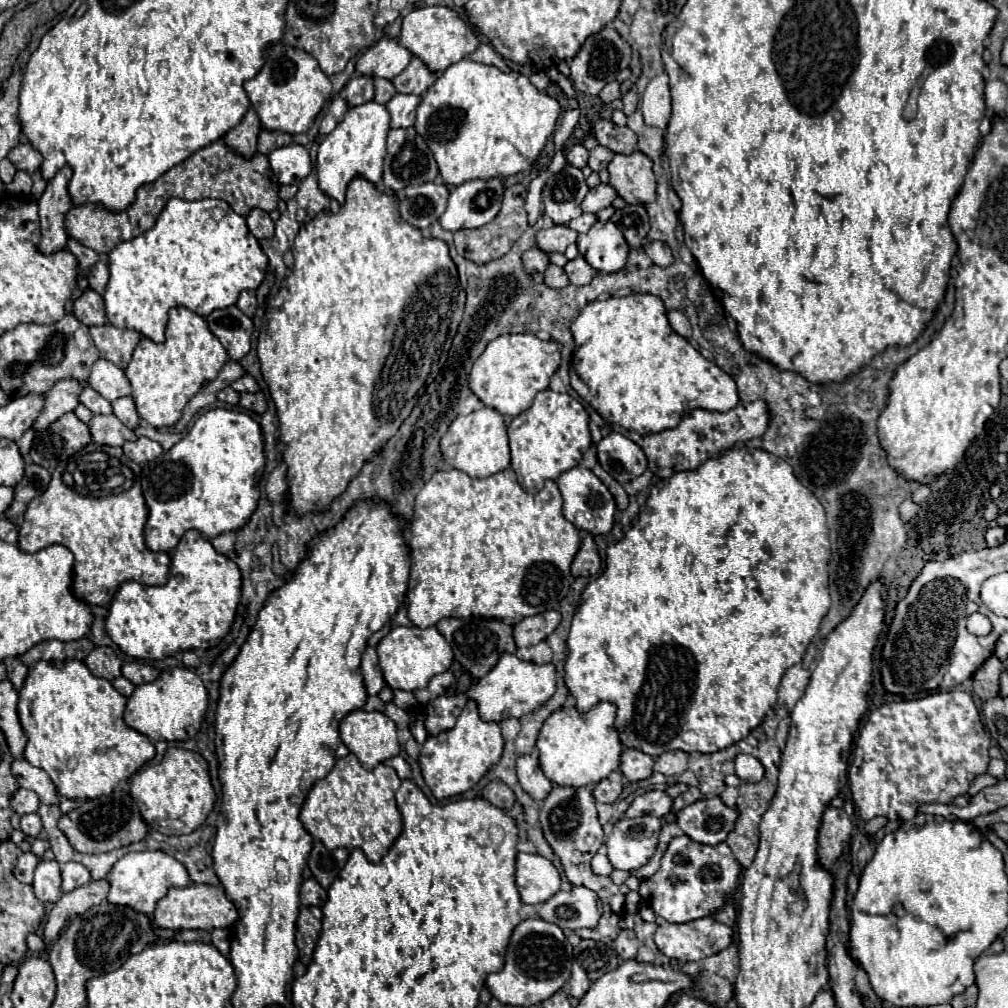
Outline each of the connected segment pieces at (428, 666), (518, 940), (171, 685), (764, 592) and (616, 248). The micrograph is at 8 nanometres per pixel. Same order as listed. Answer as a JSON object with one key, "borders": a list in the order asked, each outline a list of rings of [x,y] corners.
{"borders":[[[[393,627],[391,633],[377,645],[379,667],[391,689],[415,691],[427,687],[431,677],[447,671],[453,663],[451,645],[443,639],[437,627]]],[[[543,919],[521,921],[509,941],[507,961],[499,973],[487,975],[487,989],[503,1005],[539,1005],[549,999],[571,977],[573,947],[559,927]]],[[[175,667],[163,671],[155,681],[135,687],[133,695],[127,699],[123,719],[131,729],[147,735],[153,743],[185,741],[195,737],[206,710],[207,699],[205,699],[205,687],[201,679],[187,667]]],[[[733,447],[729,451],[725,451],[721,457],[717,459],[709,459],[707,463],[703,463],[699,469],[695,471],[679,471],[675,473],[673,477],[669,479],[663,479],[659,481],[657,485],[653,485],[645,505],[639,509],[639,521],[625,533],[625,537],[611,545],[607,549],[607,561],[605,561],[605,571],[585,587],[583,595],[581,595],[581,605],[579,609],[575,611],[573,615],[573,623],[571,623],[571,631],[569,631],[569,639],[567,639],[567,661],[565,661],[565,685],[569,689],[569,693],[575,697],[575,707],[579,713],[587,713],[593,705],[597,705],[599,701],[609,701],[617,707],[617,715],[615,715],[615,729],[619,733],[619,739],[625,747],[635,747],[651,757],[659,757],[661,753],[667,753],[671,749],[681,749],[685,753],[715,753],[715,751],[721,751],[721,749],[727,749],[731,745],[735,745],[737,741],[745,739],[749,735],[751,729],[755,729],[763,717],[767,715],[767,711],[773,707],[773,703],[777,701],[777,687],[781,683],[781,677],[785,675],[785,671],[797,663],[801,663],[805,651],[807,651],[807,645],[811,643],[811,639],[817,635],[819,631],[819,625],[823,621],[823,617],[827,615],[827,609],[829,609],[829,589],[827,589],[827,563],[829,563],[829,529],[825,525],[825,509],[821,507],[821,503],[815,499],[815,495],[811,495],[811,491],[807,491],[807,487],[803,487],[793,471],[791,471],[791,465],[785,463],[783,459],[763,451],[763,449],[755,449],[755,447]]],[[[595,223],[585,235],[577,237],[579,253],[585,257],[585,261],[595,269],[603,273],[617,273],[625,267],[627,261],[627,241],[623,239],[623,233],[611,223]]]]}

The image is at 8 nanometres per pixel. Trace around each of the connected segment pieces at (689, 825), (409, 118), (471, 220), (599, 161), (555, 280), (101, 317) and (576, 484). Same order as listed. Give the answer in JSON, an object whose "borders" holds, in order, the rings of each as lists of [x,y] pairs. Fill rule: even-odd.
{"borders":[[[[719,797],[701,799],[683,807],[677,815],[679,829],[697,843],[717,845],[733,831],[735,807],[723,805]]],[[[395,95],[385,107],[391,115],[391,129],[407,129],[415,123],[415,107],[419,103],[417,95]]],[[[477,179],[453,187],[447,209],[439,217],[441,227],[453,233],[459,229],[477,229],[487,225],[499,213],[503,191],[505,187],[501,179]]],[[[597,145],[595,149],[591,149],[589,151],[589,167],[591,167],[591,171],[601,171],[601,169],[605,169],[607,167],[607,163],[613,159],[613,151],[611,149],[607,149],[607,147],[603,147],[603,145]]],[[[553,263],[545,269],[543,277],[545,277],[545,285],[549,285],[551,289],[563,289],[569,285],[569,279],[567,279],[563,267],[557,267]]],[[[87,289],[75,303],[73,303],[73,311],[71,311],[83,325],[91,327],[91,325],[105,325],[107,317],[105,317],[105,307],[103,307],[103,297],[99,293],[95,293],[93,289]]],[[[577,465],[565,473],[559,475],[557,479],[561,497],[563,497],[563,515],[569,523],[573,523],[577,529],[589,531],[591,535],[601,535],[609,533],[613,527],[613,515],[615,515],[615,499],[607,491],[607,487],[583,465]]]]}

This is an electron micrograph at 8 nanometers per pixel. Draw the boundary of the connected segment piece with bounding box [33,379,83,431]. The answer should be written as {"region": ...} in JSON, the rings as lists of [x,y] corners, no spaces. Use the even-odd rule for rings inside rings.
{"region":[[[63,379],[59,383],[55,383],[45,397],[45,405],[39,413],[39,417],[33,423],[35,431],[43,431],[47,429],[53,421],[57,421],[61,415],[73,411],[79,405],[79,393],[83,387],[79,387],[79,383],[75,383],[75,379]]]}

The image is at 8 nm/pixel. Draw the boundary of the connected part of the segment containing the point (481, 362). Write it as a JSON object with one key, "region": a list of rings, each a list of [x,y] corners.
{"region":[[[533,333],[501,335],[493,339],[473,363],[473,369],[469,373],[469,389],[485,407],[499,411],[501,415],[517,417],[527,407],[531,407],[531,401],[539,391],[547,389],[549,377],[559,367],[559,351],[559,343],[541,341]]]}

